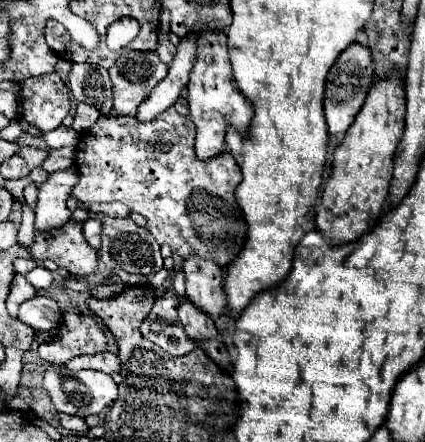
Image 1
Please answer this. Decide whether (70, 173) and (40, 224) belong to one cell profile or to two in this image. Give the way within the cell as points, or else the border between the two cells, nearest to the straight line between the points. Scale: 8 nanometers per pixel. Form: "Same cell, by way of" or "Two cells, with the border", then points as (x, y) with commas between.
Same cell, by way of (52, 186)

